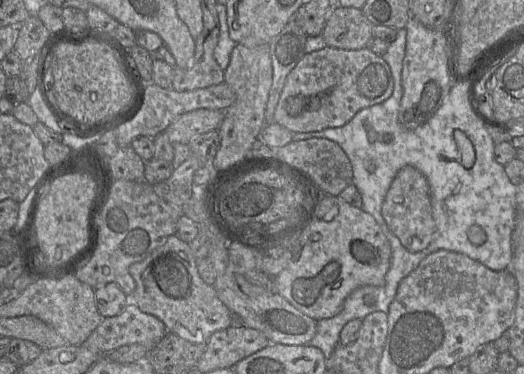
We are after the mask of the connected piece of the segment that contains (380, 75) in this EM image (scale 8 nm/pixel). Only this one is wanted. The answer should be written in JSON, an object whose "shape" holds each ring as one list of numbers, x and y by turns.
{"shape":[[326,46,305,53,288,74,273,122,292,133,317,132,341,127,361,109,387,100,394,88,394,80,387,62,369,46,358,50,344,50]]}

